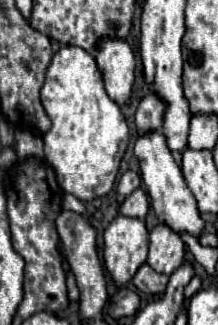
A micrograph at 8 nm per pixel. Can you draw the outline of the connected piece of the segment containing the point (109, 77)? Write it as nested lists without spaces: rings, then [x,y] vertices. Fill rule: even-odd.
[[[102,38],[98,42],[94,58],[104,76],[108,96],[118,104],[128,102],[134,84],[134,66],[136,66],[128,42],[118,38]]]

